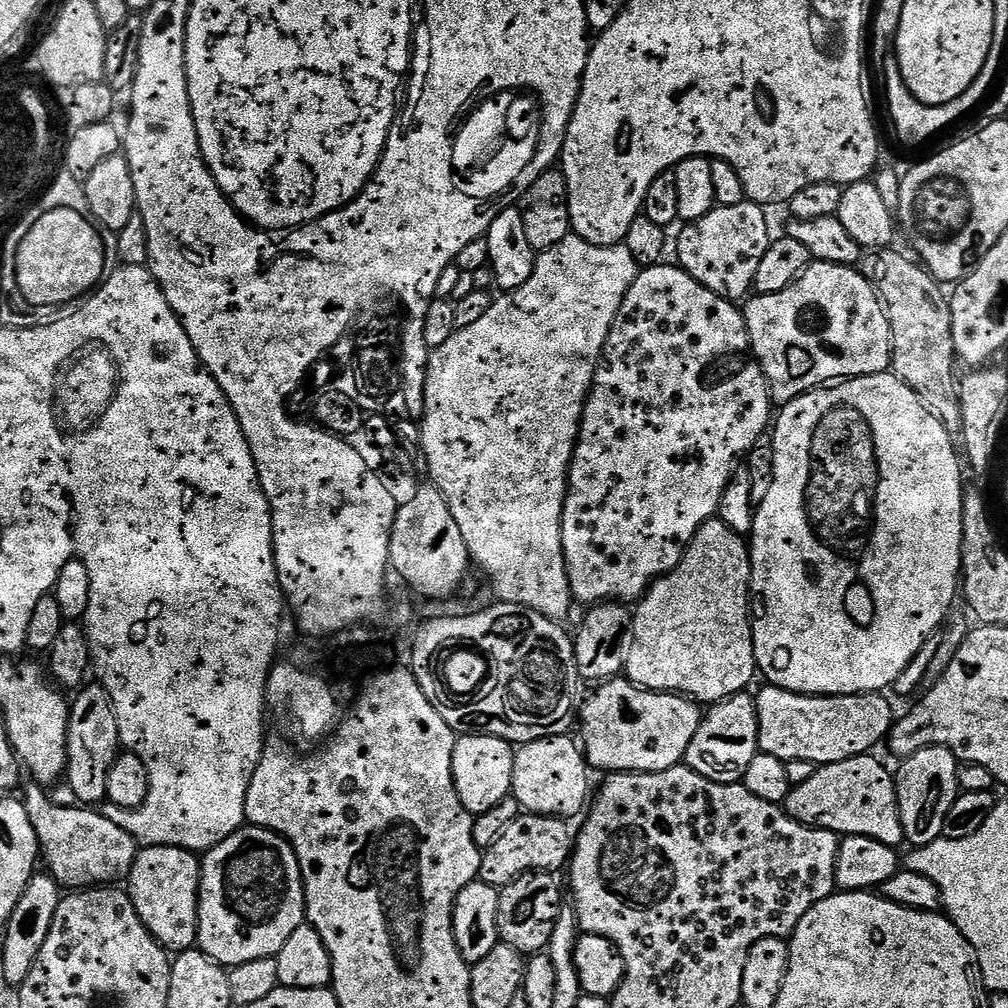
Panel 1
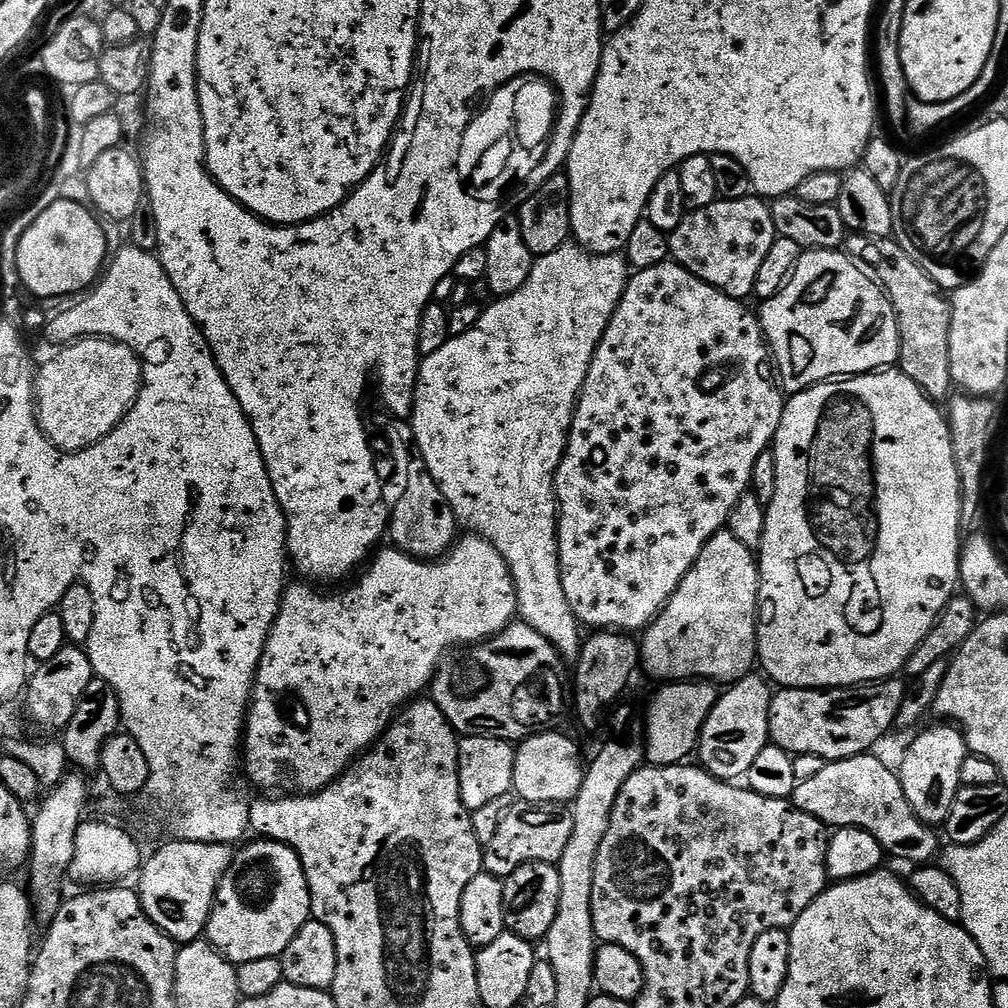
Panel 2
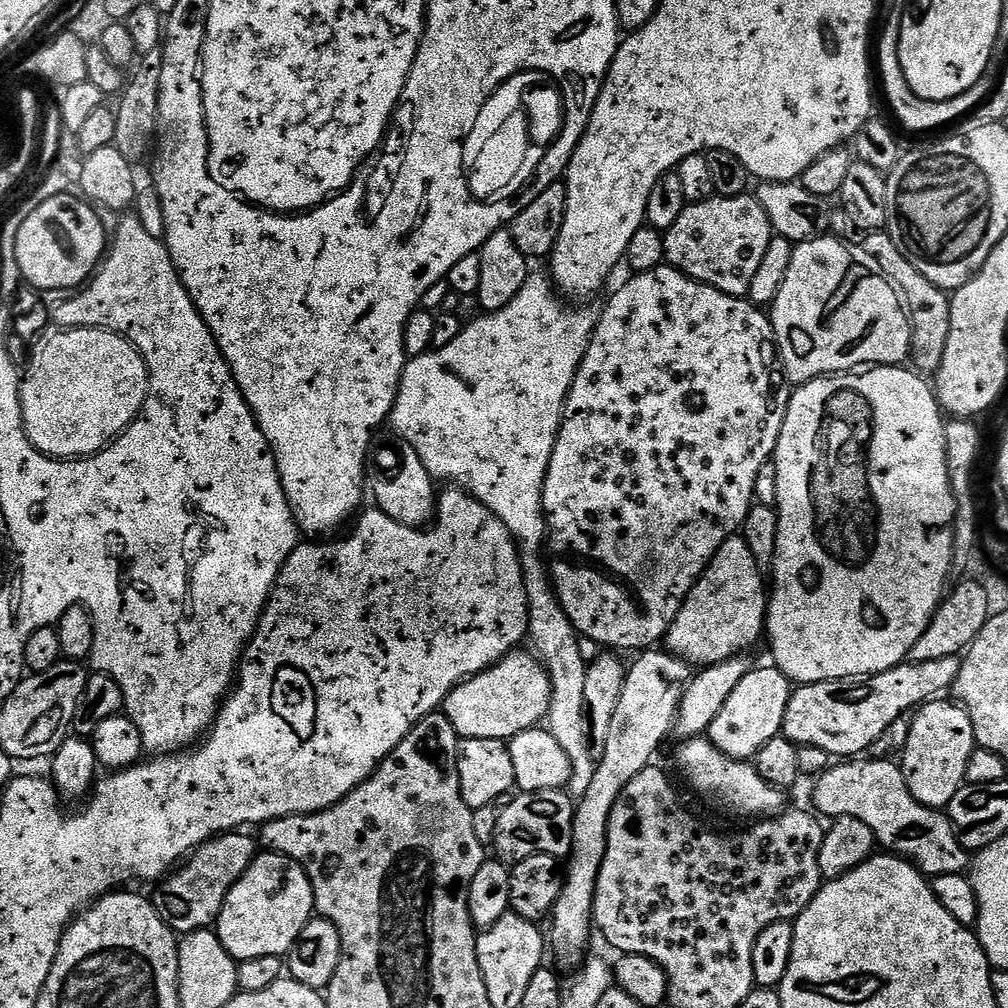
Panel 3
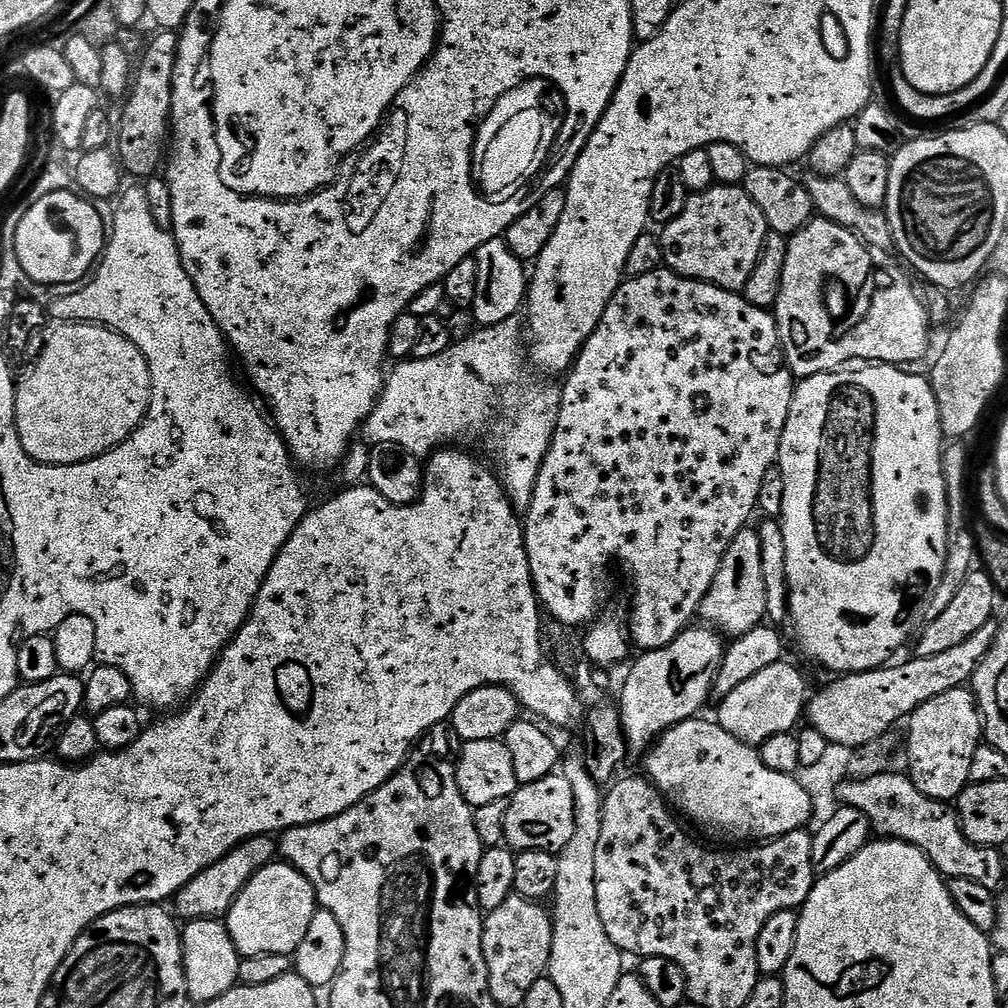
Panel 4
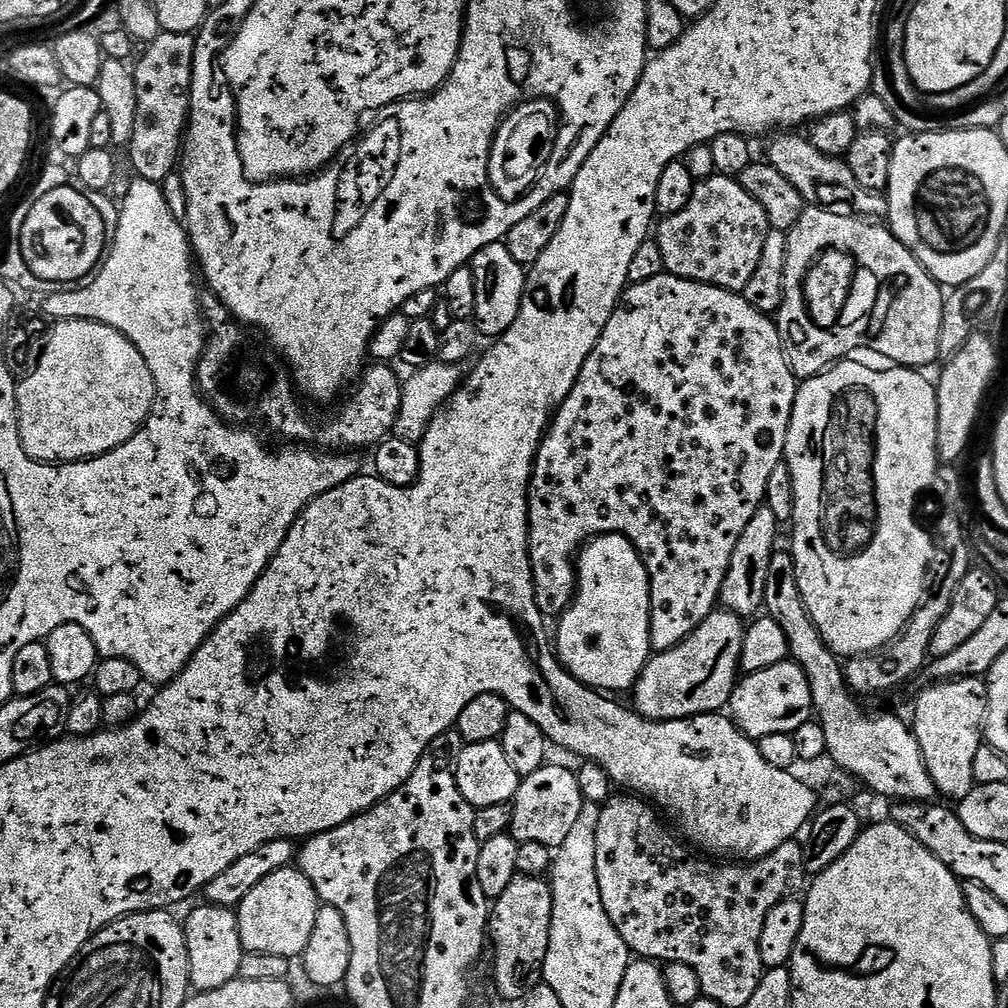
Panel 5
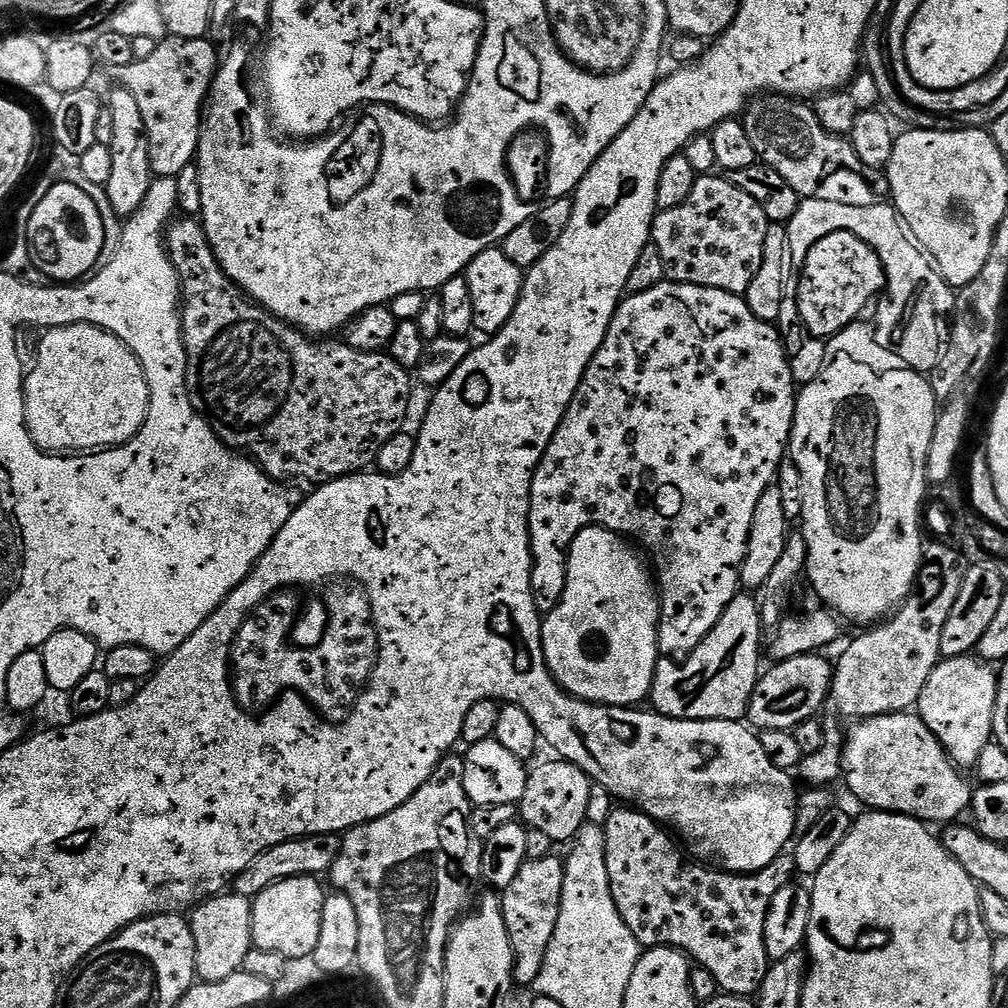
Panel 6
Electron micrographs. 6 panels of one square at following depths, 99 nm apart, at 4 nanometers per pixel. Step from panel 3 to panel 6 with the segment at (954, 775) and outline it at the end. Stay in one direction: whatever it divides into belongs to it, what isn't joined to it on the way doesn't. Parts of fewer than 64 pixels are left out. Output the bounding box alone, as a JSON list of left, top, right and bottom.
[918,654,999,769]

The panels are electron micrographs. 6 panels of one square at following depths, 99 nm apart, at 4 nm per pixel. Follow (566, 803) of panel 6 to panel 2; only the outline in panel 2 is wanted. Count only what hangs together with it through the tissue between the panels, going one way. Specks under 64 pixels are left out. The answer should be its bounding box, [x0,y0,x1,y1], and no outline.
[483,804,572,878]

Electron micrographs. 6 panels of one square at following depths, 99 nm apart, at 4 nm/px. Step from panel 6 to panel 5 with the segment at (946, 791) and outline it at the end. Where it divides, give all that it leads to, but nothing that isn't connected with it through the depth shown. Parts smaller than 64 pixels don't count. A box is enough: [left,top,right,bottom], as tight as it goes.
[763,547,937,802]

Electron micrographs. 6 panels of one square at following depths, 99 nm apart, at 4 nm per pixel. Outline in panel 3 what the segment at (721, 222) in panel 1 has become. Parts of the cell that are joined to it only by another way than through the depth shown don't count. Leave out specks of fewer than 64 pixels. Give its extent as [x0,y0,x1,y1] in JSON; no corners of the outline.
[664,195,773,298]

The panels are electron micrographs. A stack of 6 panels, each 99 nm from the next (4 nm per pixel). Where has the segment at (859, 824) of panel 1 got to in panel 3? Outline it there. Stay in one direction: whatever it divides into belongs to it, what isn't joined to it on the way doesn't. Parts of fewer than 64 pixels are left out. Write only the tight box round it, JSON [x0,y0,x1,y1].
[811,758,970,878]

